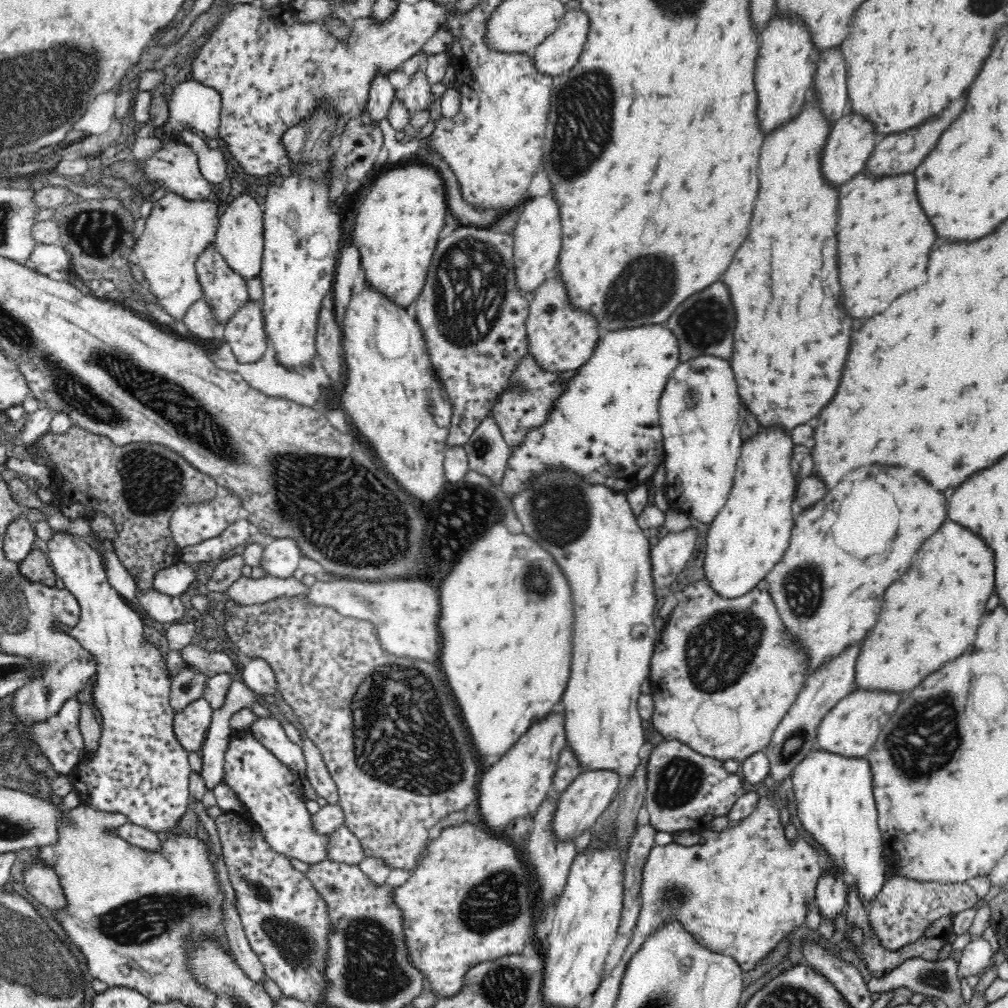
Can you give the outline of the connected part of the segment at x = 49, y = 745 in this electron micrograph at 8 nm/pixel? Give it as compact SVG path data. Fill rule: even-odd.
M77 697L69 698L52 719L25 728L24 740L37 744L58 774L68 775L76 770L80 759L85 756L85 745L80 731L81 704Z

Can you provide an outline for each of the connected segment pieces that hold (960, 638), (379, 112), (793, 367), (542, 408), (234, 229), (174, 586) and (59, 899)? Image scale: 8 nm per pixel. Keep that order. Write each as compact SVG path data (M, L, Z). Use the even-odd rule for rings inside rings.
M944 522L942 528L932 534L924 544L922 548L918 550L918 556L914 556L912 560L912 566L910 570L902 576L902 580L896 580L884 594L884 602L882 602L882 612L880 612L880 618L876 622L876 626L870 630L870 634L866 636L864 644L862 644L862 650L858 654L855 664L855 683L856 688L860 690L883 690L884 692L898 692L900 694L908 694L910 690L914 690L922 678L934 674L936 670L940 670L948 660L954 660L958 656L964 654L964 650L974 642L974 636L976 636L976 630L982 622L982 616L984 616L984 610L986 610L986 600L990 598L992 590L994 590L994 553L990 550L990 547L986 548L986 543L982 542L979 536L976 536L974 532L962 528L960 524L954 524L954 522Z
M378 72L376 78L370 84L366 106L367 113L375 124L379 124L382 118L388 116L388 110L390 110L390 105L394 98L395 89L388 79L388 74Z
M812 90L800 114L764 138L758 174L760 192L754 204L750 234L724 274L724 284L730 290L736 310L736 352L729 362L738 380L739 400L746 404L762 428L777 426L791 431L820 414L834 398L850 348L852 318L846 318L846 312L840 310L840 280L836 272L834 232L838 220L838 190L830 186L821 171L821 152L831 126Z
M531 354L526 355L515 372L510 374L509 387L499 396L490 414L494 417L496 424L499 424L499 429L510 450L524 440L528 429L539 427L546 422L547 414L550 409L553 409L555 400L562 394L562 391L567 390L569 381L561 380L560 373L542 371L536 359Z
M244 194L236 198L230 206L219 215L219 224L214 246L222 255L228 267L234 269L244 280L252 280L261 274L264 251L263 209L252 196Z
M180 561L156 573L153 587L158 592L179 597L195 581L196 571L189 562Z
M32 861L24 866L22 878L27 891L44 906L53 911L65 909L66 897L59 883L59 875L54 869Z

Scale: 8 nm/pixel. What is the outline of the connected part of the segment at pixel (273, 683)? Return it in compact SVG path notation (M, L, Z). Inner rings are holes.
M248 657L248 662L240 664L242 678L257 695L274 694L277 690L277 680L275 679L272 667L260 657Z

